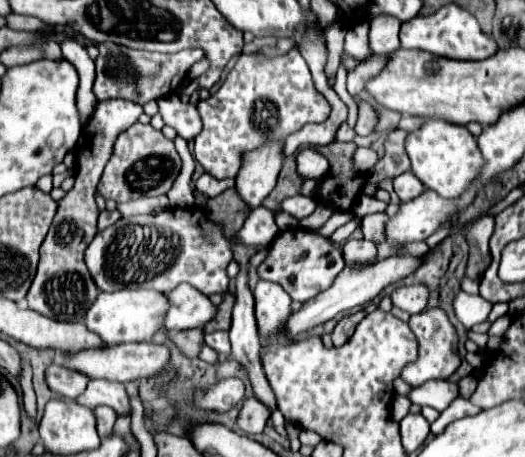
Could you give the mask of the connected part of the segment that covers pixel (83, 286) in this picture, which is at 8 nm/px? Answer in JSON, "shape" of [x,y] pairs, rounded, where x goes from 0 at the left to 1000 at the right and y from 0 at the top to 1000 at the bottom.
{"shape":[[[204,217],[204,221],[185,225],[181,247],[173,252],[170,269],[158,274],[154,300],[143,317],[143,344],[147,344],[143,409],[131,422],[124,422],[116,440],[109,440],[112,457],[78,536],[78,567],[74,567],[70,602],[51,641],[51,667],[63,681],[74,681],[109,702],[158,707],[162,681],[170,676],[173,659],[181,659],[185,650],[185,624],[158,567],[166,536],[185,514],[189,457],[181,449],[181,414],[192,392],[196,365],[204,348],[211,344],[211,326],[215,326],[223,295],[246,282],[265,260],[269,247],[272,247],[269,230],[257,230],[234,217]]]}

